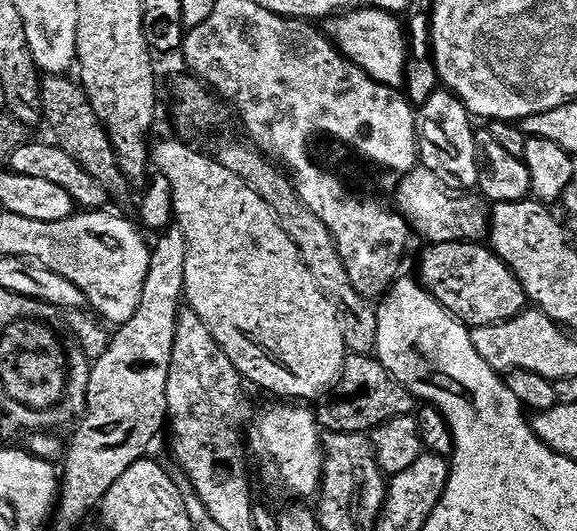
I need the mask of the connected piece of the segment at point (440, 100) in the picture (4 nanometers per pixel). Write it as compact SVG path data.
M438 91L416 110L417 145L421 149L420 164L435 171L448 189L473 191L478 188L477 134L475 121L464 103L448 91Z

